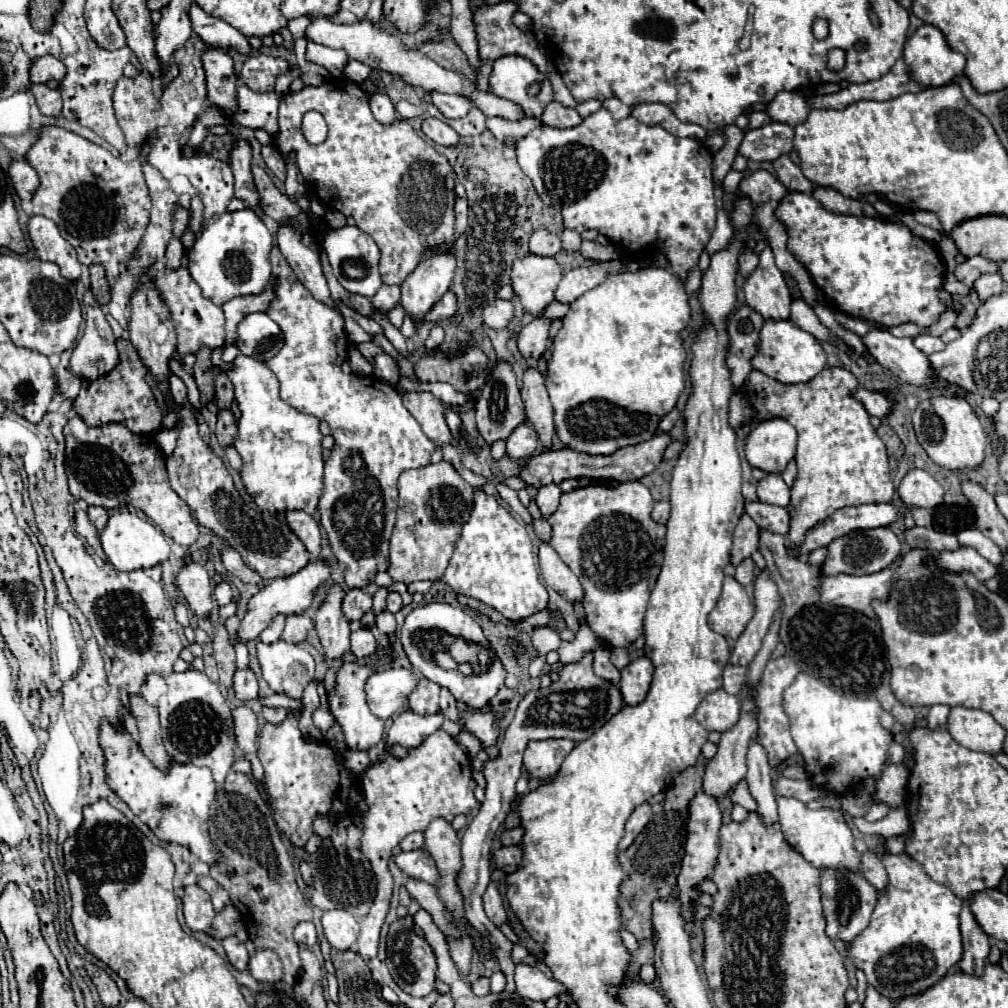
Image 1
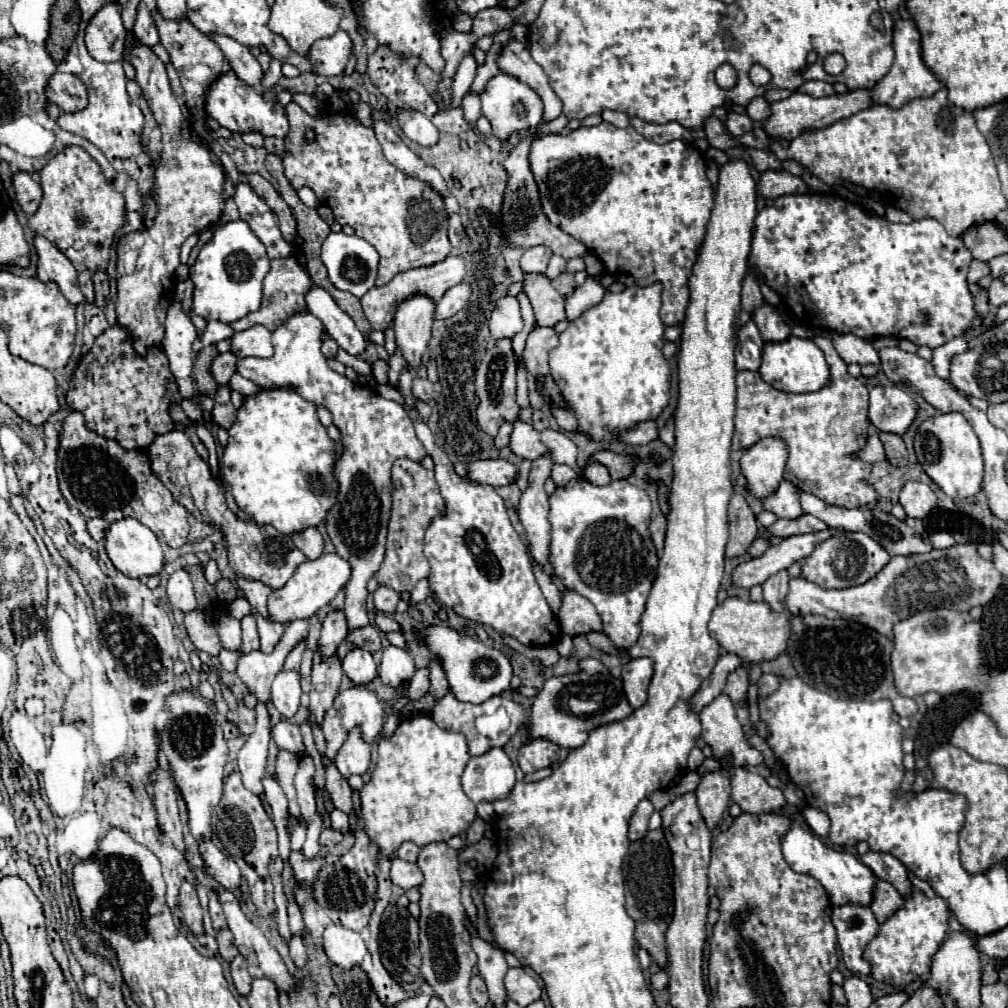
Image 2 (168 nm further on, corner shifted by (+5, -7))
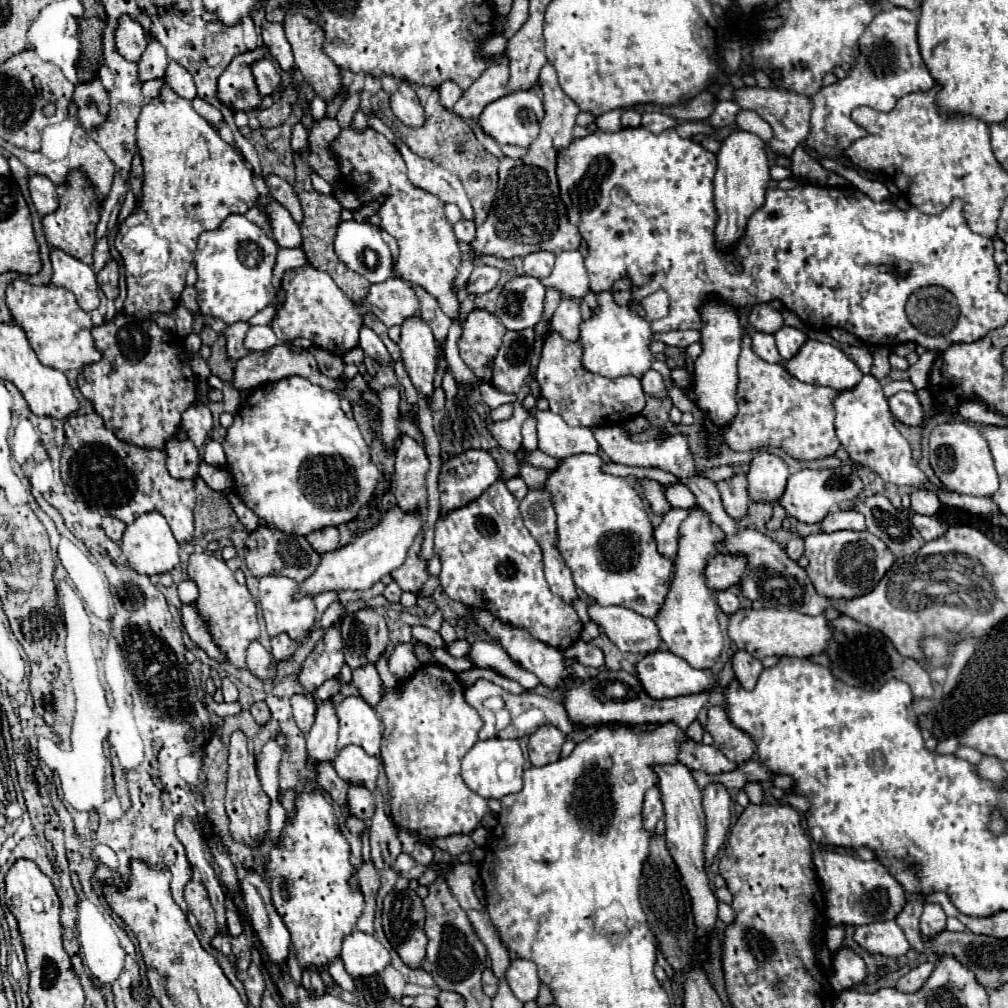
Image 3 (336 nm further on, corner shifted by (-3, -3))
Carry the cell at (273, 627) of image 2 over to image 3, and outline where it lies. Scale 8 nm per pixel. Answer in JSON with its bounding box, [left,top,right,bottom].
[272,634,296,660]

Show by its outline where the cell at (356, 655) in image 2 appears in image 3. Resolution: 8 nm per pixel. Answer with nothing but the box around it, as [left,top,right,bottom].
[352,664,382,708]

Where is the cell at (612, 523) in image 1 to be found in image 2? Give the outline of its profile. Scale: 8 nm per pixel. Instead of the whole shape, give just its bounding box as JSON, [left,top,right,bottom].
[550,478,658,648]

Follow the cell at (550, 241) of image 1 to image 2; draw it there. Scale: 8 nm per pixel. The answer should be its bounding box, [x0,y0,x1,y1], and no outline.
[520,246,552,274]

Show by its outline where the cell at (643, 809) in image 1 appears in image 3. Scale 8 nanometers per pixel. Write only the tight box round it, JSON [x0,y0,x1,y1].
[644,786,664,832]

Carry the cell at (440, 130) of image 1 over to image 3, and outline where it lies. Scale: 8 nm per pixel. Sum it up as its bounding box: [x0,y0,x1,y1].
[390,82,424,126]

